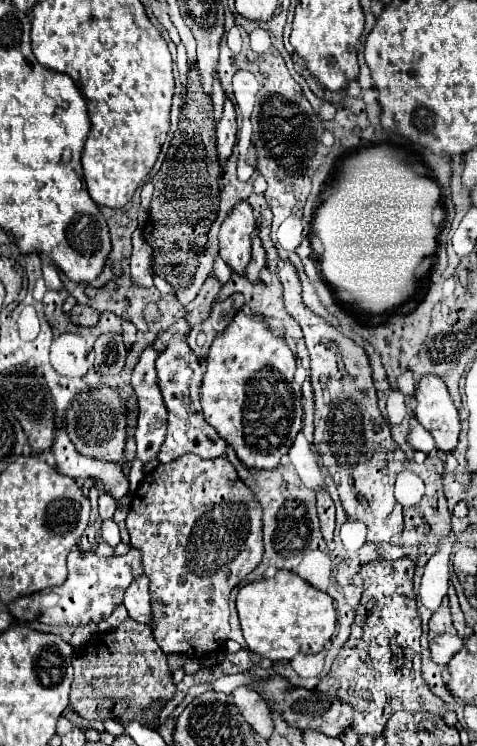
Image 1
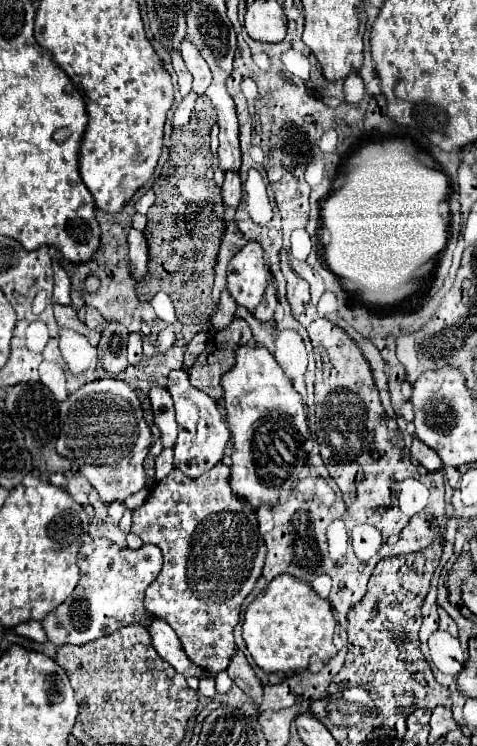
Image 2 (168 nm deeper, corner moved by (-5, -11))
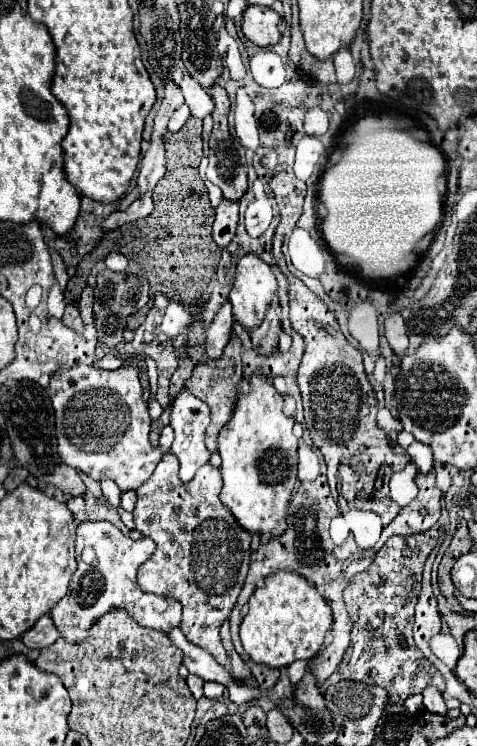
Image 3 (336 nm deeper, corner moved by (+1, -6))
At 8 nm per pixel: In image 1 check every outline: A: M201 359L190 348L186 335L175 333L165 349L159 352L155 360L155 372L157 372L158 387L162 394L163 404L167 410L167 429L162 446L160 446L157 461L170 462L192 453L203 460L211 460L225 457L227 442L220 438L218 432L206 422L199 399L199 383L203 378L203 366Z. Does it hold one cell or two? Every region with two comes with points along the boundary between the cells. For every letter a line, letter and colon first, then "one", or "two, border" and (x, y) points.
A: one

